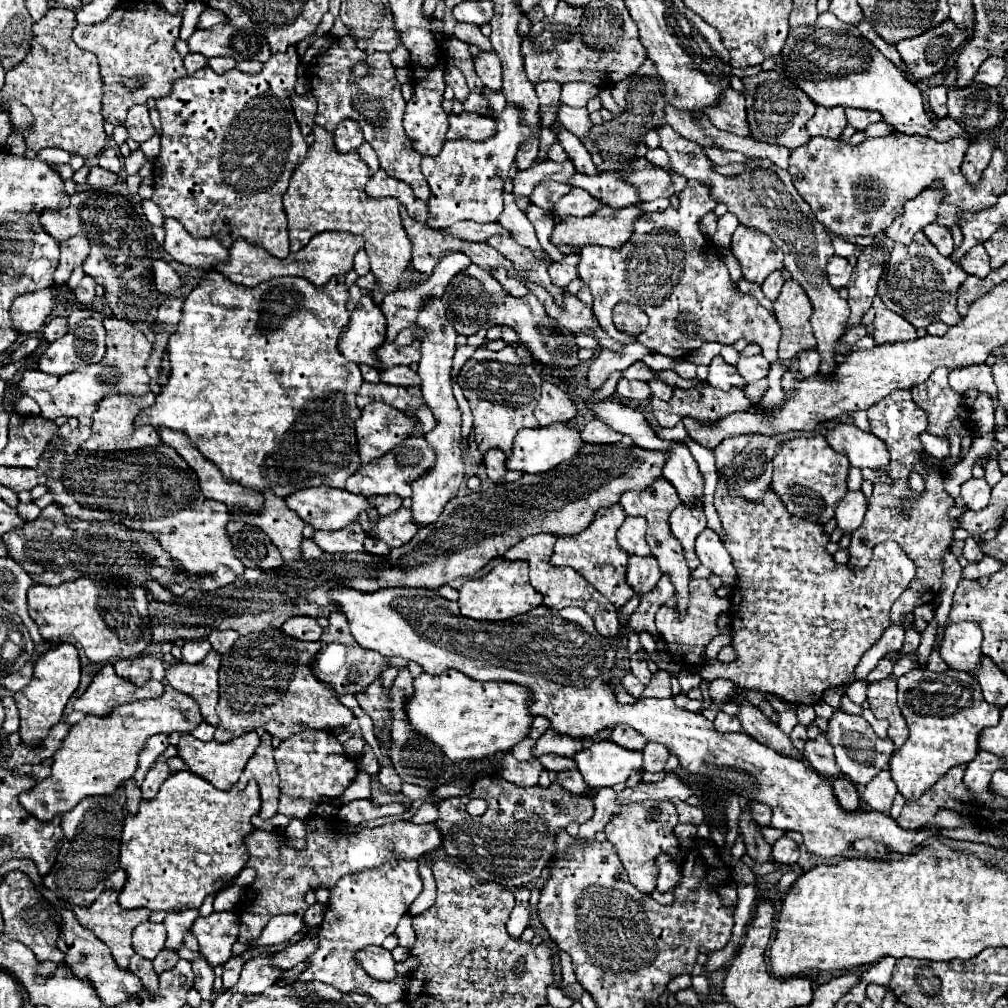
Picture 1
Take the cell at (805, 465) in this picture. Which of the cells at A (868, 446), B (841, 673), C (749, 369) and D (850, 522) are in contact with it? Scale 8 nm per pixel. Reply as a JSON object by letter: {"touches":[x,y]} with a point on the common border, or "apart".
{"A":{"touches":[837,451]},"B":{"touches":[789,512]},"C":"apart","D":{"touches":[837,504]}}

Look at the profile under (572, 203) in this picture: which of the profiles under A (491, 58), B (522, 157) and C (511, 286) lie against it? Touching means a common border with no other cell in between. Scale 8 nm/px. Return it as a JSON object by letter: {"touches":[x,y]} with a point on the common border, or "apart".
{"A":"apart","B":"apart","C":"apart"}

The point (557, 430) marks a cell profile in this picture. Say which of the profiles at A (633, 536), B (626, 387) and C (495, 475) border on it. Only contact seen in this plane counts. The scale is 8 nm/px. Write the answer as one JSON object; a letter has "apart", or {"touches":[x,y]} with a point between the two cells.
{"A":"apart","B":"apart","C":{"touches":[506,465]}}

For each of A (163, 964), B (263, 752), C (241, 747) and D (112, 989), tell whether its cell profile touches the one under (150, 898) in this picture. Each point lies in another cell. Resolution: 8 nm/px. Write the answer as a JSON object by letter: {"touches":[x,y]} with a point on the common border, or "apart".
{"A":"apart","B":{"touches":[259,795]},"C":{"touches":[209,781]},"D":"apart"}

